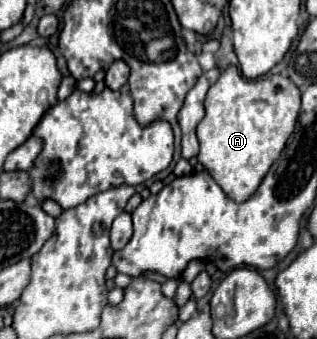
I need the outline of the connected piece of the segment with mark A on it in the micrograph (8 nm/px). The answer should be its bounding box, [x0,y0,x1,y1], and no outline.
[196,65,300,201]

